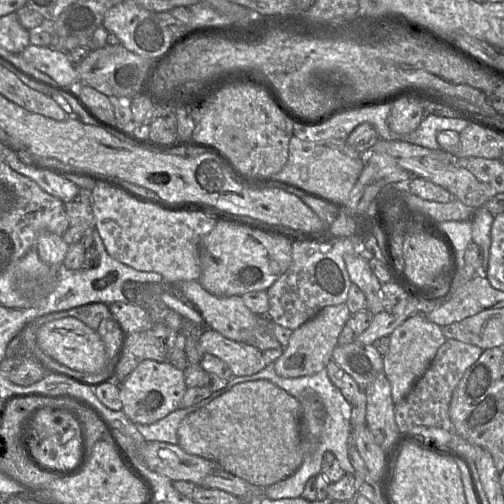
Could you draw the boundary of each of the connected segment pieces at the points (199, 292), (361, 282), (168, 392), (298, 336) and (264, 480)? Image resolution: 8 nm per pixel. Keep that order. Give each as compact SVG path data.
M197 280L183 281L176 285L198 308L207 328L230 340L246 343L258 316L248 309L241 296L213 295Z
M346 253L343 256L350 281L356 284L364 293L367 310L373 315L383 311L381 283L368 266L368 261L356 253Z
M143 360L120 385L120 399L123 412L134 424L152 424L179 409L187 387L184 372L169 362Z
M346 303L322 308L315 316L293 330L283 354L273 362L275 373L284 378L314 375L332 360L332 352L338 345L339 334L352 314Z
M266 379L236 384L206 406L187 415L178 427L177 436L178 445L186 453L212 460L255 488L266 488L289 477L304 460L301 404L287 391Z

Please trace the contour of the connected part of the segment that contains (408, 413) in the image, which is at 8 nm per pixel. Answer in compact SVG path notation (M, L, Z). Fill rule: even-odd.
M446 339L425 373L417 380L410 392L402 400L395 403L395 422L399 431L403 435L409 435L417 433L416 430L413 430L414 428L437 427L444 429L451 435L449 445L462 453L470 462L479 459L484 449L469 443L457 433L449 416L449 406L455 387L465 371L479 359L483 351L478 346L454 339Z

